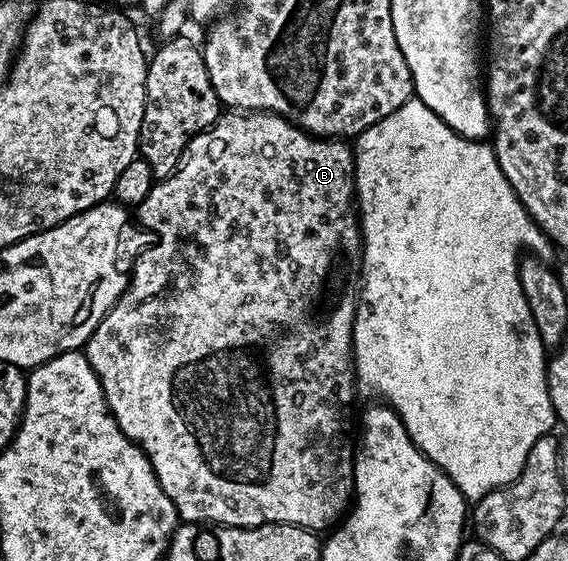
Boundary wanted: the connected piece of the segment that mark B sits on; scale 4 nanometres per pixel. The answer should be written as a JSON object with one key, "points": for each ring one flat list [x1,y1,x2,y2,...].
{"points":[[228,111,221,116,216,124,209,129,202,130,198,136,191,137,188,146,181,153,175,169,167,177,157,180,146,199,138,206,140,221,157,237,156,245,152,245,136,261,132,273,130,269,130,284,124,294,114,303,114,307,98,323,92,332,91,339,86,342,86,356,90,367,98,375,100,386,112,418,118,423,120,430,131,441,140,446,140,450,147,455,152,465,154,475,176,504,179,520,184,523,205,523,209,521,212,527,233,525,234,527,254,527,255,525,297,525,303,529,313,531,327,530,341,520,342,514,349,508,350,498,354,493,354,429,352,433,352,396,355,395,358,385,356,382,356,366,352,360,352,324,356,318,356,303,358,290,362,280,362,258,364,243,360,236,360,218,356,204,356,154,353,146,344,139,329,139,327,137,313,137,304,132,297,125,279,117,277,113,262,113,259,111]]}

